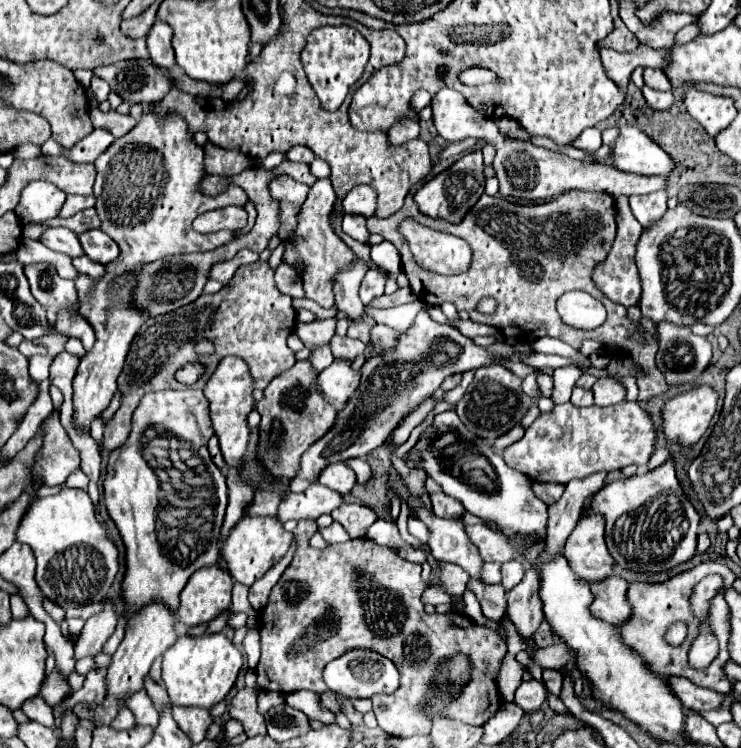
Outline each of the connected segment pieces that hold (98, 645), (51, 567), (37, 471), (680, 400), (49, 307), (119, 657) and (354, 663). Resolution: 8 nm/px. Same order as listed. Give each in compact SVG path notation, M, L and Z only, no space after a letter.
M104 602L104 610L100 614L92 616L84 624L84 628L78 636L78 642L74 646L74 660L102 652L102 646L112 636L116 624L118 624L118 614L114 612L110 602Z
M62 488L58 494L34 500L26 514L22 516L18 528L16 528L16 540L28 544L34 550L36 556L36 582L42 590L42 594L62 606L62 608L78 608L94 602L104 602L108 588L118 572L118 550L112 544L112 540L106 538L104 528L96 520L94 506L90 502L90 496L86 490L76 490L76 488Z
M54 410L46 416L42 422L42 446L34 456L34 464L30 466L30 482L40 482L42 486L58 486L64 484L72 470L80 466L80 452L74 448L74 444L68 440L66 430L60 424L60 412Z
M708 384L668 398L662 408L662 432L666 440L680 446L694 446L708 430L716 406L718 392Z
M50 264L24 266L24 274L30 282L32 296L46 308L46 318L50 324L56 322L62 306L72 306L78 300L74 282L62 280Z
M150 604L148 608L144 608L144 612L140 612L132 618L132 624L128 624L126 636L124 636L122 644L118 646L116 654L112 656L112 664L108 668L106 698L102 704L96 706L96 716L94 716L96 728L110 726L110 722L118 716L118 710L126 704L128 696L132 696L134 692L144 688L144 678L146 678L152 662L158 656L162 656L178 638L174 624L176 624L176 616L172 612L168 612L168 608L162 608L162 604Z
M352 648L342 656L338 656L336 660L332 660L330 664L326 664L322 678L330 692L336 692L338 696L344 696L344 698L372 698L374 694L380 694L380 692L390 694L398 688L396 666L388 658L366 648Z

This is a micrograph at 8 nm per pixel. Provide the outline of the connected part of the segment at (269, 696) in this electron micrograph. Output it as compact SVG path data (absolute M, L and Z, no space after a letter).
M262 690L258 696L258 712L266 714L270 708L274 708L276 704L284 702L284 694L282 692L272 692L272 690Z

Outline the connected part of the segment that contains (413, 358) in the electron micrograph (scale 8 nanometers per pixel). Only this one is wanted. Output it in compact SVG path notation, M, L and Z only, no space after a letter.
M422 310L414 324L398 334L396 346L392 350L376 354L364 362L358 390L338 412L336 424L304 452L300 470L290 480L290 490L304 492L304 488L308 488L328 464L344 462L348 458L366 458L374 448L382 446L392 436L406 414L418 408L424 400L432 398L446 376L476 370L502 360L520 362L528 354L532 354L532 346L524 342L516 342L514 346L500 342L482 348L474 344L472 338L466 338L458 328L450 326L448 322L438 324L428 316L428 312Z

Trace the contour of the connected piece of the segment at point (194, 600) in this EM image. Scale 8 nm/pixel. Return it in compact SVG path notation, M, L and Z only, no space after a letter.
M218 564L196 570L180 594L178 620L186 626L210 622L232 604L232 576Z

